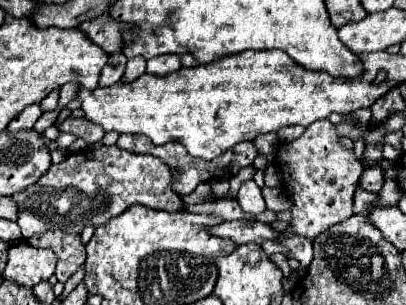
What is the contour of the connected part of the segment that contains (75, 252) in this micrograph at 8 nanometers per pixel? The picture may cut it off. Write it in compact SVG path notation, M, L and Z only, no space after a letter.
M48 230L46 234L38 234L30 238L28 244L48 246L58 256L54 276L60 282L68 280L86 262L86 248L78 234L66 234L62 230Z

